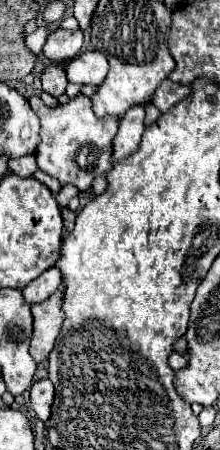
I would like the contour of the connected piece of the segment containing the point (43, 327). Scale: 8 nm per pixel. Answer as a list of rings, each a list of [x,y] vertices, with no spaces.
[[[64,284],[46,298],[40,304],[32,306],[32,316],[34,316],[34,334],[30,342],[30,354],[36,362],[42,362],[48,358],[60,326],[64,322],[64,312],[62,312],[62,300],[64,300]]]

